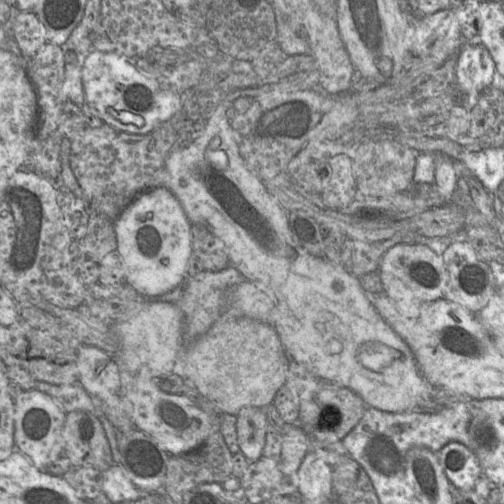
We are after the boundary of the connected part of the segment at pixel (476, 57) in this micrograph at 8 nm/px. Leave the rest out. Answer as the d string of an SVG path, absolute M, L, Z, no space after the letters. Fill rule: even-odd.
M480 35L477 39L464 41L456 60L453 107L469 110L469 120L480 93L492 84L495 71L494 60Z

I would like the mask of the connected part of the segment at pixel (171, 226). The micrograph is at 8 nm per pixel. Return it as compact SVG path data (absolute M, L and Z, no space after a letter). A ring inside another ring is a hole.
M159 186L140 193L113 221L116 250L120 254L132 289L149 299L161 296L184 282L192 255L192 225L176 196Z

